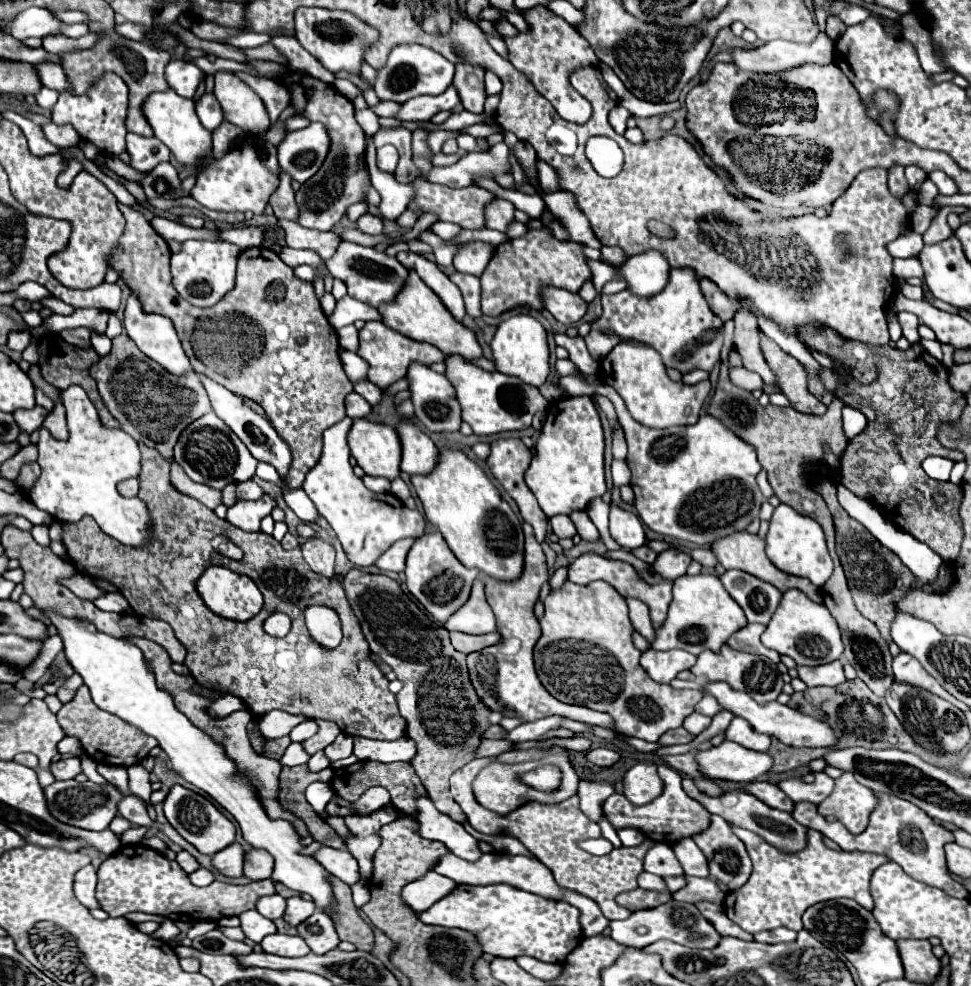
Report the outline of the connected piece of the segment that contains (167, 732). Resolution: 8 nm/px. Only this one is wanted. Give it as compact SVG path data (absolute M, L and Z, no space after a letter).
M56 611L42 613L50 619L50 625L56 627L64 643L64 655L72 669L84 679L84 685L90 689L94 703L100 709L114 713L134 727L140 727L144 733L156 737L162 751L170 759L170 767L188 783L196 785L200 791L212 797L220 807L224 807L238 821L244 839L252 847L266 849L274 857L276 865L272 881L280 881L292 891L310 895L316 907L322 911L332 907L334 899L328 883L330 875L316 863L316 859L298 853L302 849L300 835L288 821L268 819L260 801L256 799L256 789L248 777L240 775L236 765L226 757L222 745L208 739L208 735L194 727L186 715L176 711L172 697L156 687L154 673L148 668L142 651L128 639L116 639L98 631L88 619L66 617Z

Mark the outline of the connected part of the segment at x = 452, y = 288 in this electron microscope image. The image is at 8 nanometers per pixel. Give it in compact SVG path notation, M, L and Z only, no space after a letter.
M398 253L396 259L406 269L416 269L420 279L440 297L440 301L444 303L444 307L448 307L448 311L452 313L454 319L458 319L458 321L464 319L466 309L464 309L460 289L436 267L436 263L424 259L422 255L416 255L416 253Z

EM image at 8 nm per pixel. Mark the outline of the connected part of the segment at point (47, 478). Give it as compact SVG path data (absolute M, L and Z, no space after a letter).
M72 385L62 391L62 405L66 409L70 439L58 441L48 429L40 427L38 463L42 475L30 489L24 489L26 497L42 511L50 513L56 521L76 523L90 515L98 527L118 539L124 545L142 545L150 541L150 515L140 499L124 499L116 485L128 477L136 477L141 469L141 453L138 443L130 435L106 429L98 421L98 413L88 395Z

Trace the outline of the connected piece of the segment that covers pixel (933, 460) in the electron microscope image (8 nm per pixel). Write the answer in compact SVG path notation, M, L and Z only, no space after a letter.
M928 457L924 461L924 471L930 479L936 479L936 481L948 481L950 477L950 469L952 469L952 461L950 459L944 459L944 457Z

